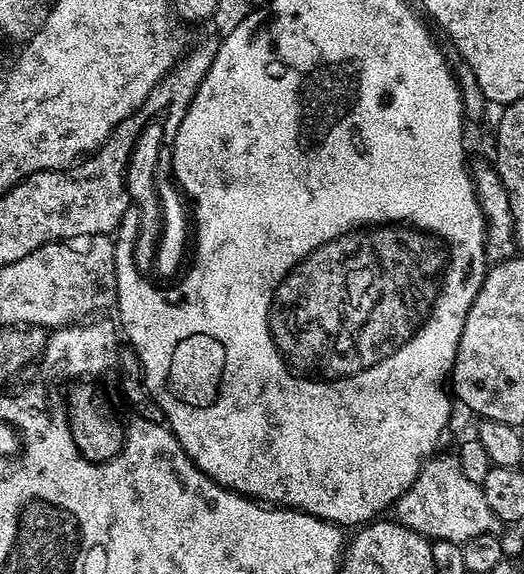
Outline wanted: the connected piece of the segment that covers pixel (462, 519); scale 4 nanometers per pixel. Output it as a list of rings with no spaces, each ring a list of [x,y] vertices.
[[[431,455],[418,471],[412,486],[408,486],[405,494],[393,505],[392,512],[395,512],[393,515],[397,523],[420,533],[431,542],[447,540],[462,545],[468,538],[497,533],[500,521],[496,514],[492,514],[492,506],[488,506],[488,498],[484,498],[482,485],[464,475],[457,455],[438,455]]]

